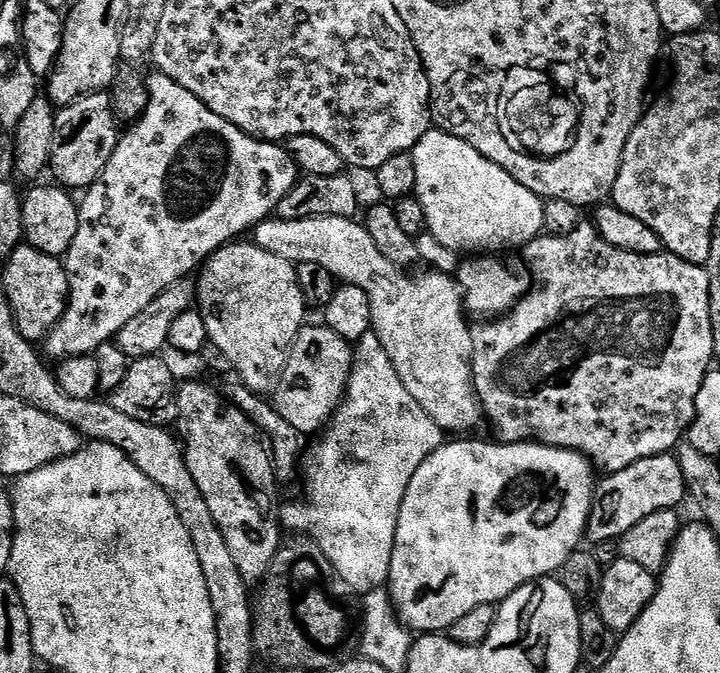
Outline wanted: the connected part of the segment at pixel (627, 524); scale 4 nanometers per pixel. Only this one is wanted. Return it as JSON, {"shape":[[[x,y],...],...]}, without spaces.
{"shape":[[[672,454],[642,458],[642,462],[634,462],[626,466],[626,470],[607,473],[603,479],[601,484],[599,481],[595,485],[592,493],[592,509],[588,515],[586,533],[587,539],[592,539],[596,544],[607,540],[619,541],[626,534],[626,530],[642,522],[642,518],[658,514],[658,510],[679,509],[684,496],[686,500],[682,466]]]}

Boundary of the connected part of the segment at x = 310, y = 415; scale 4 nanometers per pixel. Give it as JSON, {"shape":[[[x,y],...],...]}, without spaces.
{"shape":[[[327,326],[301,328],[292,355],[280,376],[280,383],[271,393],[273,406],[301,434],[319,433],[332,419],[332,413],[344,399],[344,391],[348,388],[348,379],[352,377],[353,345],[342,334],[334,334]]]}

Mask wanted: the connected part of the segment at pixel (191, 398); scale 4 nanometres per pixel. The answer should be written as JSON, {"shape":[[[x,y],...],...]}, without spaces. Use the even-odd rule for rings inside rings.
{"shape":[[[204,382],[181,383],[177,389],[179,414],[176,428],[184,450],[187,466],[210,509],[220,533],[237,563],[239,573],[249,582],[261,581],[269,572],[273,558],[282,546],[282,499],[278,496],[280,483],[273,469],[272,453],[267,441],[246,414],[225,399],[223,393]]]}

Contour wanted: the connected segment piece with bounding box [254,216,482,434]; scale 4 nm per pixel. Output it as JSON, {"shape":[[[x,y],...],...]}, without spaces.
{"shape":[[[311,216],[301,220],[269,218],[256,225],[254,243],[297,266],[314,262],[314,266],[330,270],[337,281],[366,290],[372,311],[372,331],[376,333],[378,342],[382,342],[382,350],[386,350],[390,362],[394,362],[402,386],[410,390],[418,406],[422,406],[422,410],[426,410],[426,414],[430,414],[430,418],[434,418],[434,422],[438,422],[438,426],[448,434],[468,434],[471,428],[479,426],[480,420],[482,424],[480,399],[472,381],[472,328],[468,324],[460,285],[449,273],[423,270],[409,274],[374,246],[374,238],[370,238],[363,223],[347,216]]]}

